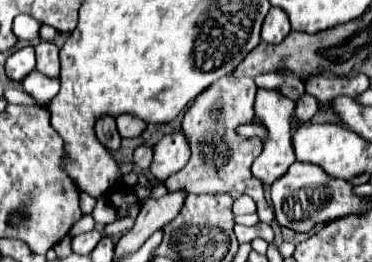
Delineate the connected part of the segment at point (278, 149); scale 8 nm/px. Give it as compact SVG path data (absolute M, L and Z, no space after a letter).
M257 90L257 100L255 100L255 114L263 120L269 136L265 140L261 156L253 162L253 176L259 178L263 184L273 184L277 178L281 178L287 168L295 162L293 154L293 144L291 144L291 132L289 132L289 122L295 110L295 102L283 98L279 92L273 90Z

